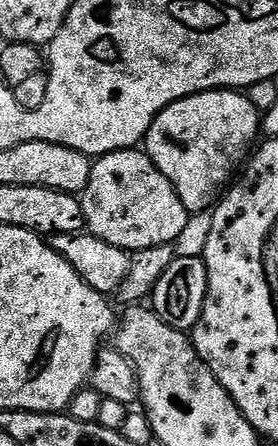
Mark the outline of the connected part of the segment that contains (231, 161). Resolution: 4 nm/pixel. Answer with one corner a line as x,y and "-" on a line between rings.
238,89
202,91
199,95
168,105
154,118
154,123
150,126
150,131
144,140
144,150
156,165
156,169
160,169
164,177
168,177
186,211
209,212
217,204
227,184
235,178
239,170
238,162
242,158
245,160
251,154
255,146
254,138
259,138
260,135
260,111
254,108
253,101
246,95
249,94

